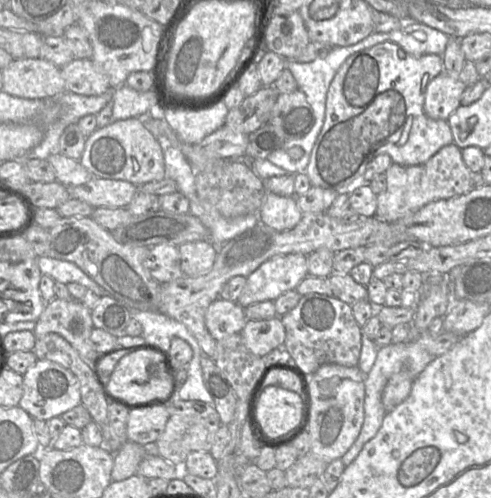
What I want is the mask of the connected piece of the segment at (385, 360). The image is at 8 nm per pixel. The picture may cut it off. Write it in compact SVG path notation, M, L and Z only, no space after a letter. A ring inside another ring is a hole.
M425 331L421 332L421 335L415 341L391 343L378 348L373 340L362 333L358 368L365 374L364 421L357 438L340 458L345 467L354 461L362 447L364 447L364 444L371 440L380 429L386 414L382 404L382 393L390 377L397 372L405 371L409 373L412 379L416 379L433 358L435 358L429 353L429 342L432 338L432 334Z

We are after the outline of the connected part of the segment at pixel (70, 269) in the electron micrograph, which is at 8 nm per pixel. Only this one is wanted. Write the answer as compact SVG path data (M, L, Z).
M42 256L37 258L37 264L41 274L51 277L54 281L61 282L65 285L70 282L75 282L91 290L99 297L110 296L106 290L71 262Z

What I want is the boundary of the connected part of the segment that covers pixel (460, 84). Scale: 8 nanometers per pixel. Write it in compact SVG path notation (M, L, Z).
M441 72L426 88L424 111L432 119L448 120L461 105L460 99L466 84L460 78L453 78Z

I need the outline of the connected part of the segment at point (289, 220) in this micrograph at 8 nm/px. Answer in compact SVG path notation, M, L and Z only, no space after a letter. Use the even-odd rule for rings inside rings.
M266 193L258 213L261 223L278 232L291 230L302 217L295 196L282 197L273 193Z

